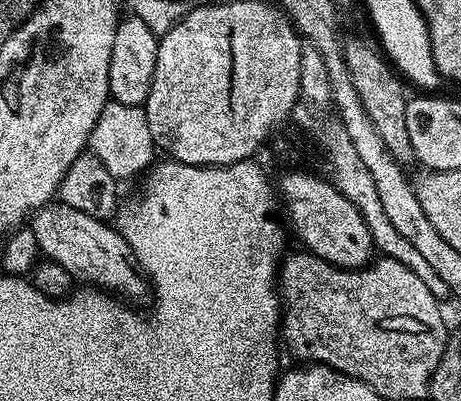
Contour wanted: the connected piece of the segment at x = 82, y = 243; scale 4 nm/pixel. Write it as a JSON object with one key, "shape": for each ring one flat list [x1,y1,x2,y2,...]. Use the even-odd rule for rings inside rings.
{"shape":[[52,202,35,211,30,217,29,226,37,238,40,253,46,259,57,262,57,266,65,266,72,281,110,290,116,297,135,306,139,306,146,296,148,299,149,284,135,260,129,242,125,242,119,229,108,221,81,214,81,210,73,210,73,206,68,204]]}

